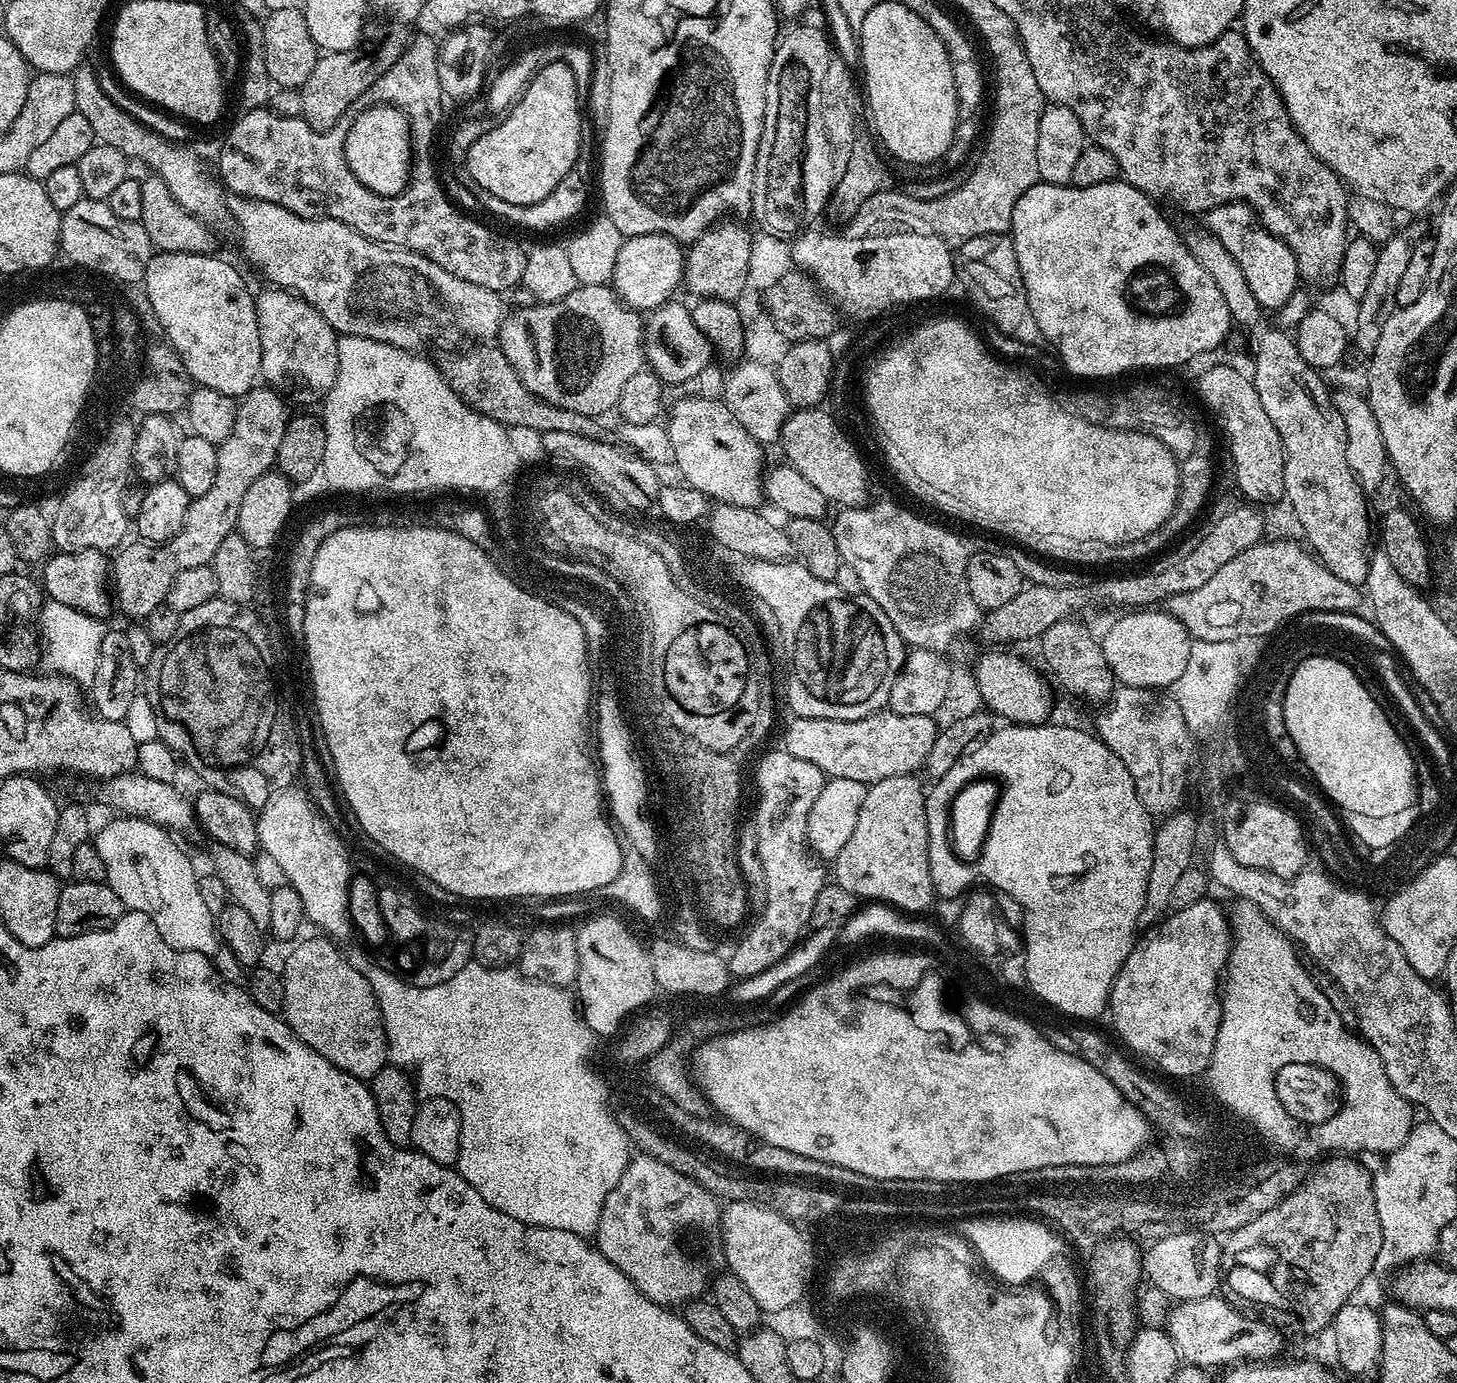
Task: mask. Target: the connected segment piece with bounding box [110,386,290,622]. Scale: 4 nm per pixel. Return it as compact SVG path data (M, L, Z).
M257 386L239 401L234 428L230 436L217 447L218 472L214 486L206 494L189 499L182 530L178 530L178 534L165 544L128 542L115 553L116 560L114 556L110 564L114 600L119 611L121 608L126 615L133 616L133 621L147 621L154 610L165 607L170 586L174 586L174 578L178 578L182 570L211 564L226 534L237 531L242 498L252 483L275 465L278 446L288 429L290 411L276 392L268 386Z

